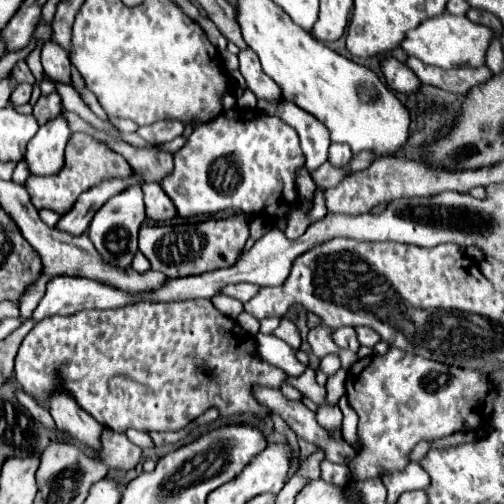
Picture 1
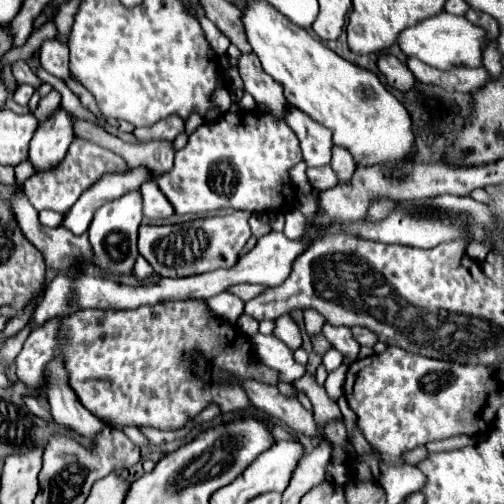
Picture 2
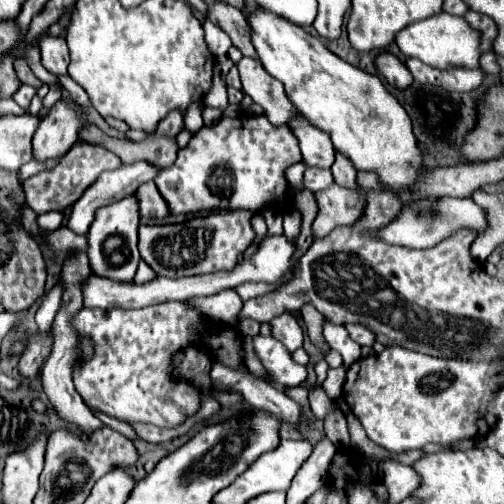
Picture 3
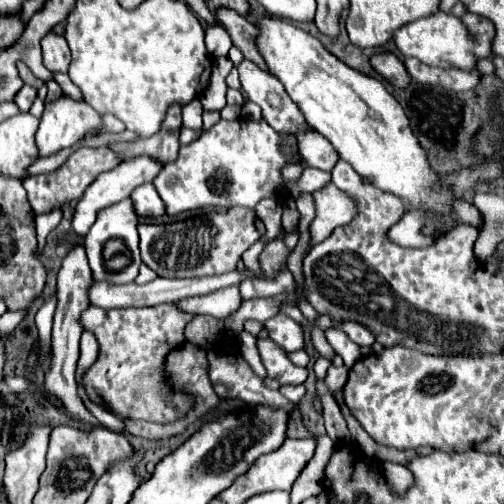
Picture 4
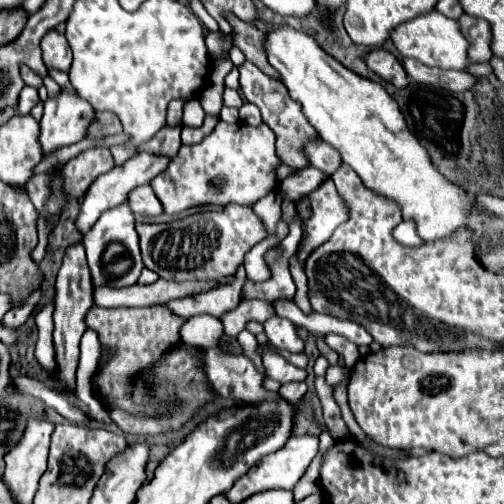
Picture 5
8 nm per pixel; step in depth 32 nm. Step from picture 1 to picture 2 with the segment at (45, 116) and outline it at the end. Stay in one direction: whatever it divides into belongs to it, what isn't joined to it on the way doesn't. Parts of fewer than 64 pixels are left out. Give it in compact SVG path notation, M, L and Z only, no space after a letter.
M52 90L48 96L40 98L38 108L34 110L36 120L42 124L42 120L48 120L48 118L58 110L58 106L60 106L60 94L58 94L56 90Z

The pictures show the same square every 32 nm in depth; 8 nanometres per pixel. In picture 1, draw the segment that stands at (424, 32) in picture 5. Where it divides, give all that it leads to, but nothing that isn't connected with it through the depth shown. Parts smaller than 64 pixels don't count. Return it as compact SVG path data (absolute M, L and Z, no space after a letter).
M440 14L438 18L430 18L422 22L418 28L408 32L404 38L404 52L408 56L420 58L424 64L440 66L440 68L458 68L458 66L484 66L486 64L486 50L494 40L494 30L488 26L480 26L470 22L466 16L454 14Z

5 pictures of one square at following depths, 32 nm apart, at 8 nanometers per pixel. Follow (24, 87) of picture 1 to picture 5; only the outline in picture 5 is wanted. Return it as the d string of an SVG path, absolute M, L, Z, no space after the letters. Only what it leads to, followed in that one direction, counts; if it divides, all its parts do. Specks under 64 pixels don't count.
M26 86L18 96L18 112L28 114L36 102L38 102L38 90L32 86Z

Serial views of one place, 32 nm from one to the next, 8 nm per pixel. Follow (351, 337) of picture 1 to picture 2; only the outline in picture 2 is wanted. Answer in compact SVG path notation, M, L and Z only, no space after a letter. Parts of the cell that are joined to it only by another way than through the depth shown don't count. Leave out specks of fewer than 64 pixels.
M324 324L324 334L328 336L328 340L334 344L334 348L336 348L338 352L342 352L342 354L350 356L352 360L356 360L358 350L360 350L360 344L354 340L350 328L346 328L346 326L332 328L332 326Z

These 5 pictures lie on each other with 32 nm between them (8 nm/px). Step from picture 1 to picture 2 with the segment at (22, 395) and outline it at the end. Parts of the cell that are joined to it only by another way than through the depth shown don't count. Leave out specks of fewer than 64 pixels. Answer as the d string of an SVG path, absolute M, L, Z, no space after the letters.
M24 396L24 404L28 406L28 410L30 410L34 416L42 418L46 424L52 422L52 416L50 416L50 412L48 412L48 402L46 402L46 400L40 400L40 398L34 398L34 396Z

